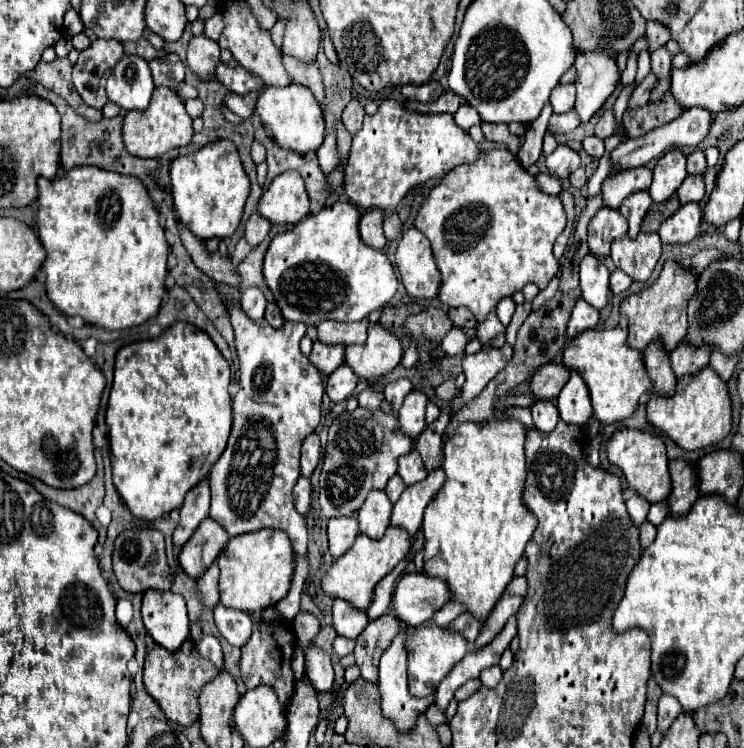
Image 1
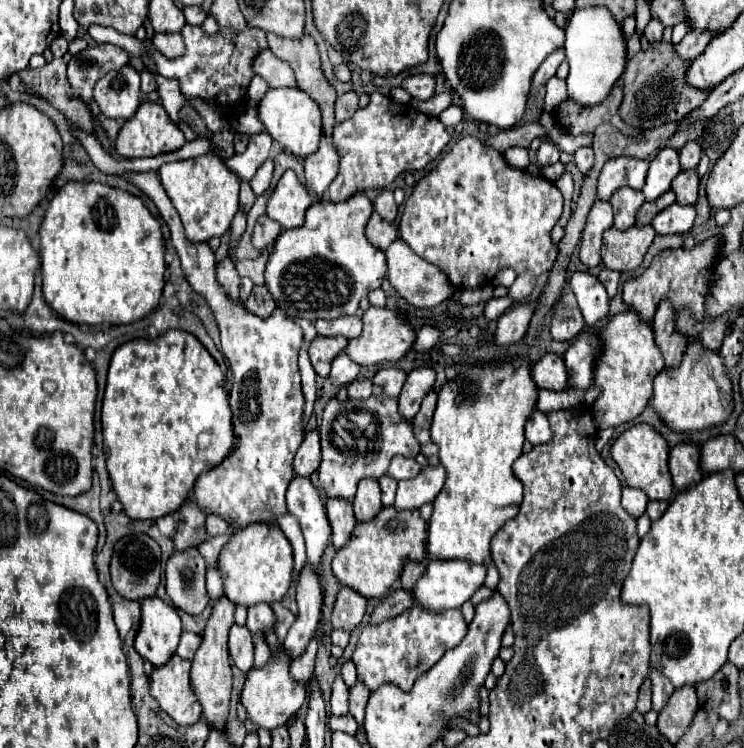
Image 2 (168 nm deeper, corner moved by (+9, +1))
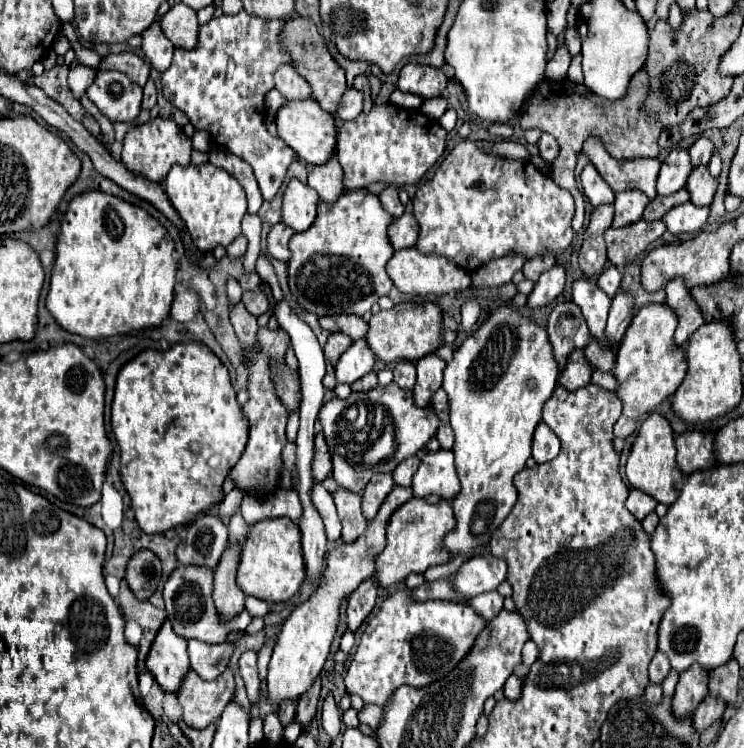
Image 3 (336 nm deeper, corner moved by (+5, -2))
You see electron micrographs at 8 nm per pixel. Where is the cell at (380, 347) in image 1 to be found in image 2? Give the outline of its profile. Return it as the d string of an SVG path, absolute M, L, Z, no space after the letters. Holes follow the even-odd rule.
M370 306L364 312L364 330L358 338L350 340L350 344L346 346L348 356L358 362L360 366L374 366L374 364L382 364L382 362L398 362L414 344L416 340L416 332L414 326L408 322L408 318L398 312L398 310L388 310L388 308L374 308Z

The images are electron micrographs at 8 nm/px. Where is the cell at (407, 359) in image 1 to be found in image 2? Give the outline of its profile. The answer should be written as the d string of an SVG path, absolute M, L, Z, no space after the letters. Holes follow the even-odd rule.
M422 326L418 332L416 332L416 342L414 342L414 348L416 350L430 350L436 346L440 338L440 330L436 330L434 326Z

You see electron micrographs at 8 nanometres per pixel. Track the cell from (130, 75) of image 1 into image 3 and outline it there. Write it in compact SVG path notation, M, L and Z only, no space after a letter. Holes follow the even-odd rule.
M120 71L98 73L96 81L88 87L86 95L112 123L132 123L140 115L142 87L138 87L138 83L132 83Z

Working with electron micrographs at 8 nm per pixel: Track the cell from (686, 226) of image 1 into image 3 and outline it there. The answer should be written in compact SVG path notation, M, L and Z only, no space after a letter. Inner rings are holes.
M692 203L678 205L670 209L662 221L666 223L670 233L690 233L690 231L700 231L708 219L708 207L694 207Z

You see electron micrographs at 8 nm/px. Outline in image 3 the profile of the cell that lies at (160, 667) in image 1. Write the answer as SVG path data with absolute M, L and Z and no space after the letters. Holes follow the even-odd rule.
M188 669L182 687L176 691L182 719L194 729L204 729L214 723L222 715L226 703L232 701L232 695L234 677L230 669L214 681L204 681L194 669Z

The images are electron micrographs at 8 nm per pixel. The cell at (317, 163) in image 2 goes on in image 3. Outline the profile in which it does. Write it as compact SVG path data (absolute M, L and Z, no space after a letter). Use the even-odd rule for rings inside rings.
M336 155L322 165L312 165L308 171L308 185L316 189L322 201L336 201L342 195L342 167Z

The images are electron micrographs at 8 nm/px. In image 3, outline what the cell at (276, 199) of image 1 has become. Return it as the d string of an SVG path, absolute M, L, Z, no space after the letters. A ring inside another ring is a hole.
M290 179L282 199L282 223L294 231L306 231L316 219L318 193L298 179Z

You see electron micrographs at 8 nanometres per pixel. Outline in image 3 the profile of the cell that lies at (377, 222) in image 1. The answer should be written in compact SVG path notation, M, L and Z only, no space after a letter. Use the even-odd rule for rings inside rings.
M404 213L402 217L394 219L388 227L388 237L396 251L404 249L404 247L414 247L416 239L418 239L418 223L416 223L414 215Z

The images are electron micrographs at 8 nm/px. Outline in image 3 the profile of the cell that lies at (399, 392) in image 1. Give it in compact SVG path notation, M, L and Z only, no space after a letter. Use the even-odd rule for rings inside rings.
M398 363L394 367L394 383L402 389L412 389L416 383L416 367L412 363Z

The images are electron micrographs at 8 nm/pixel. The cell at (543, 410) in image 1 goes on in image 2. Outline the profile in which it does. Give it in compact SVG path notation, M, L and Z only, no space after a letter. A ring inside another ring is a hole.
M534 410L530 420L526 422L526 440L532 444L532 446L540 446L540 444L548 444L552 440L552 430L550 430L550 424L548 424L548 418L544 412L540 410Z

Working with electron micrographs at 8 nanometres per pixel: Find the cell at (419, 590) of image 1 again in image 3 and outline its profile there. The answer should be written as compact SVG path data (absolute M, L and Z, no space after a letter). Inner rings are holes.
M490 553L476 555L466 561L450 579L458 595L472 599L476 595L494 591L506 579L506 561Z

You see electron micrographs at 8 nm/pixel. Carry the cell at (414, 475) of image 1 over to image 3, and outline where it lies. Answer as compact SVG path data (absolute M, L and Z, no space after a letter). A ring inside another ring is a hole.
M408 457L408 459L404 459L404 461L394 469L394 473L392 473L394 483L396 483L396 485L402 485L402 487L410 487L412 475L416 473L418 465L420 465L420 459L418 459L418 457Z

